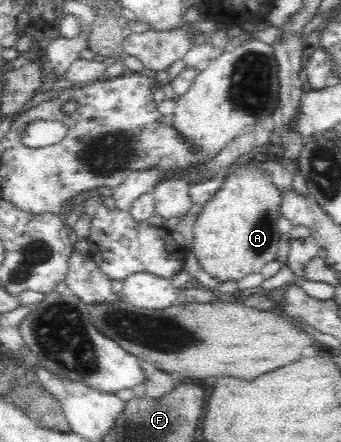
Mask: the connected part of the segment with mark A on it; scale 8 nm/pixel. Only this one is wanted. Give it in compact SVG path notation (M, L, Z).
M258 158L250 163L243 163L237 168L230 169L224 174L222 187L211 197L198 214L193 228L193 244L190 249L197 256L199 266L213 279L219 283L235 281L239 283L242 279L261 273L268 262L276 260L278 249L281 244L277 222L280 217L279 208L282 200L280 190L271 183L271 177L267 171L261 171L251 167L258 163Z

